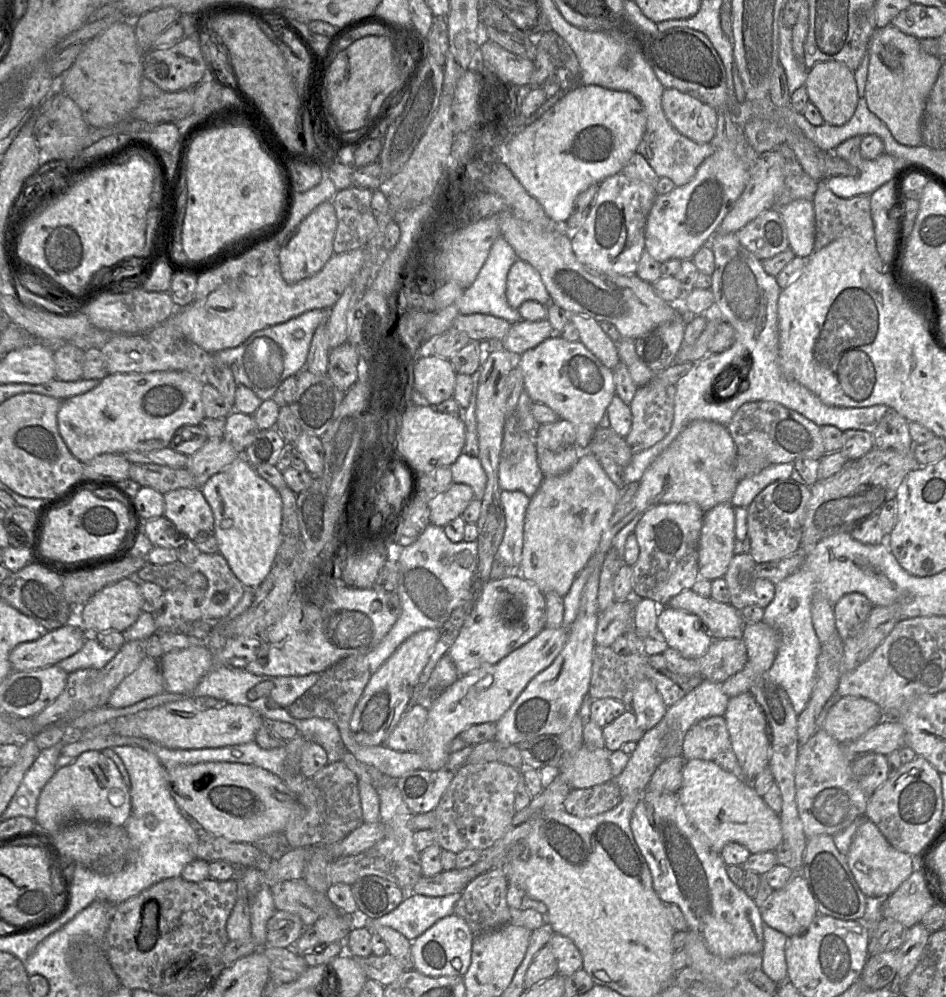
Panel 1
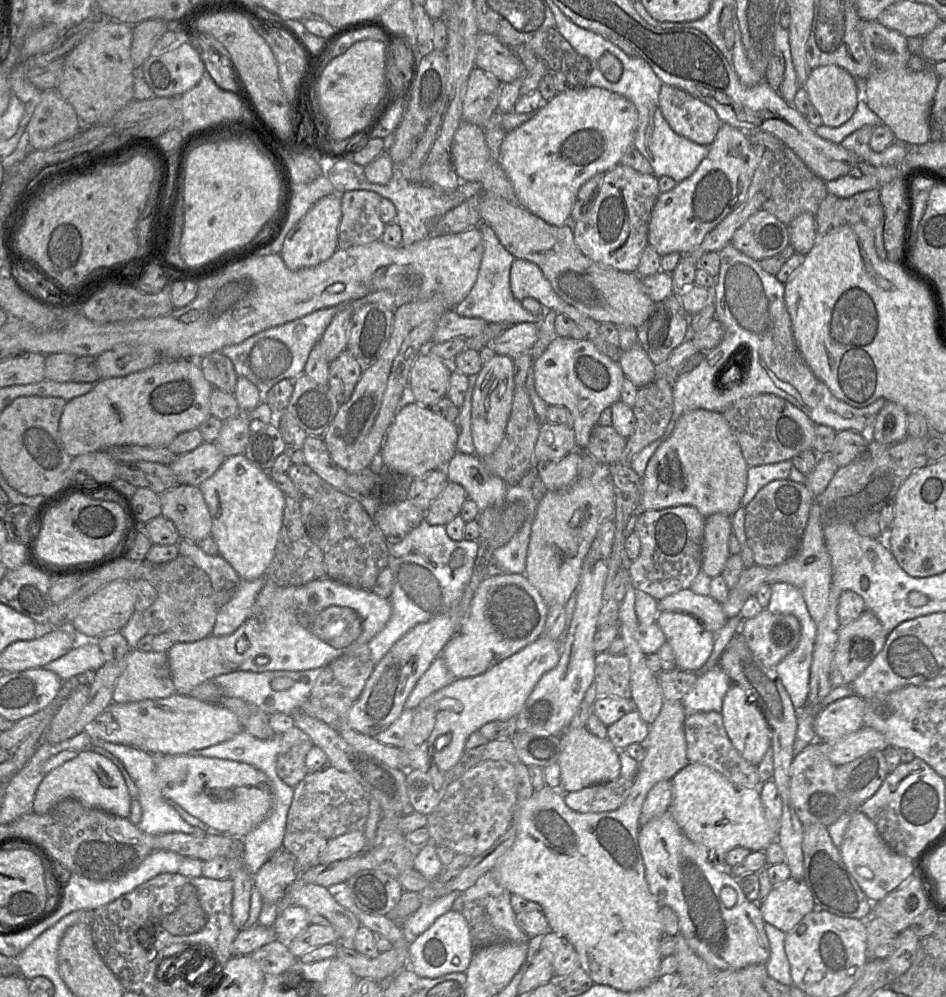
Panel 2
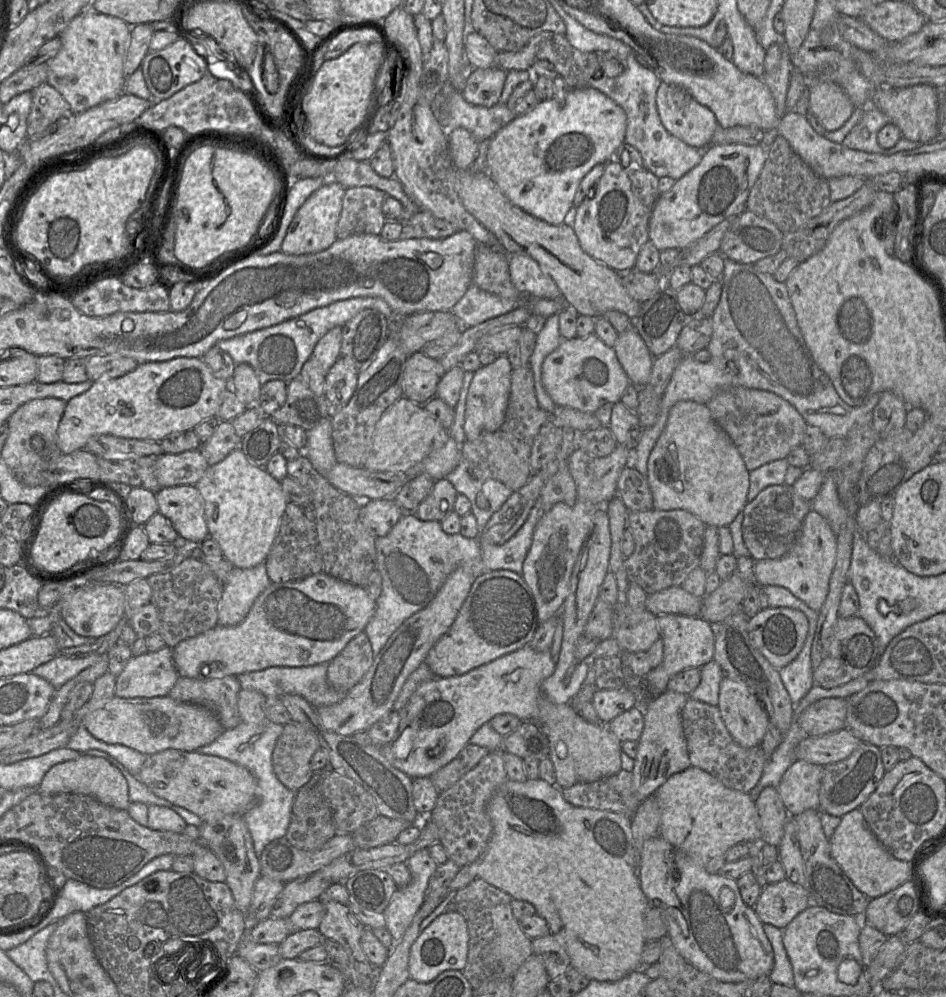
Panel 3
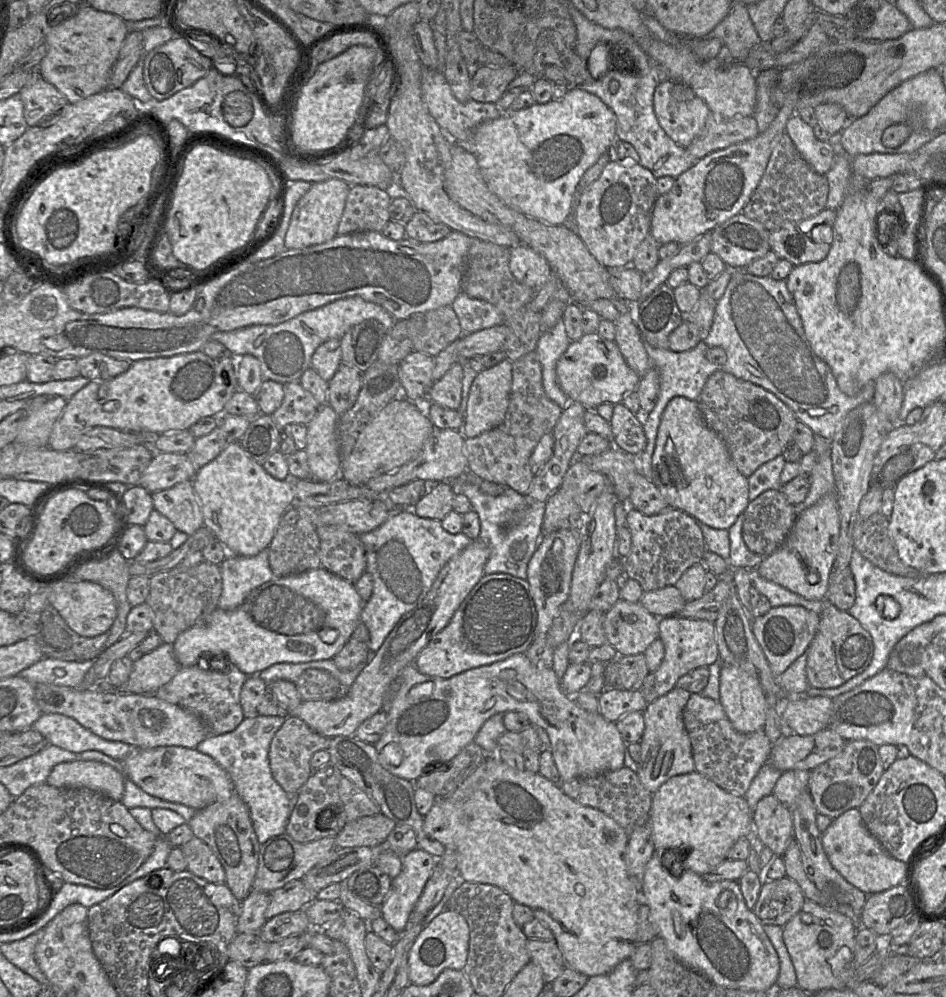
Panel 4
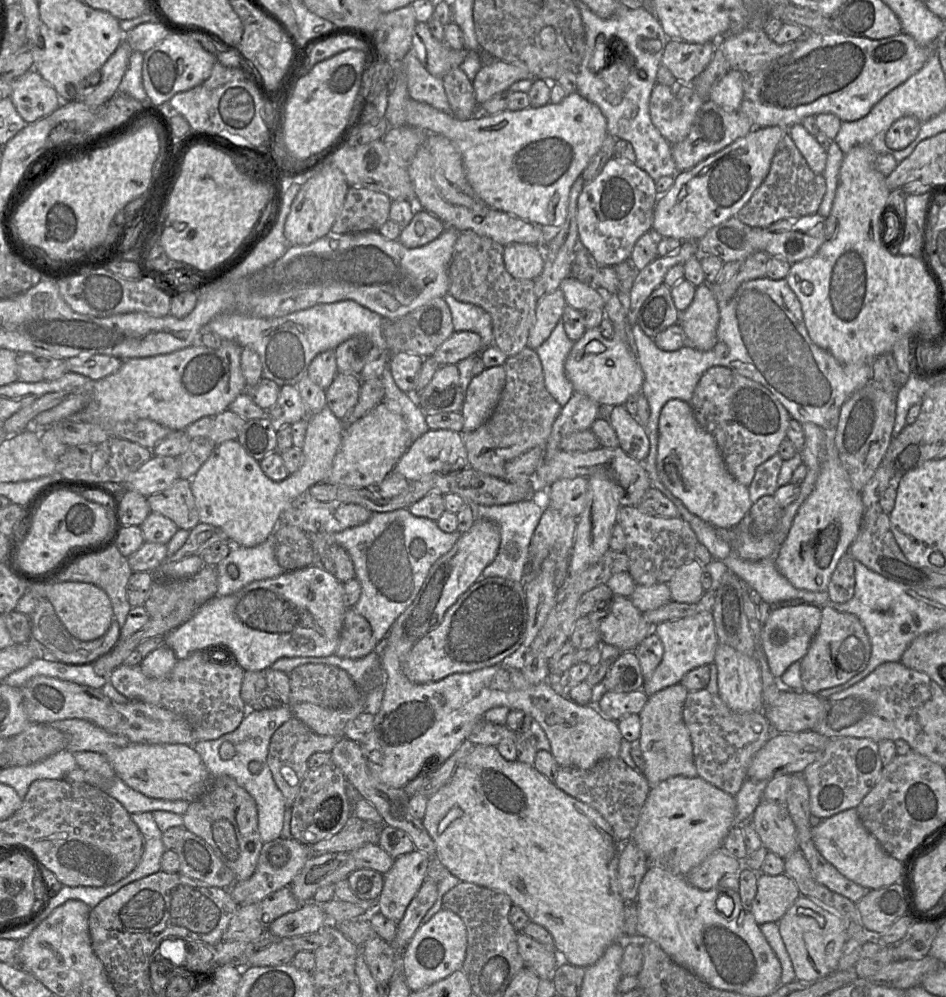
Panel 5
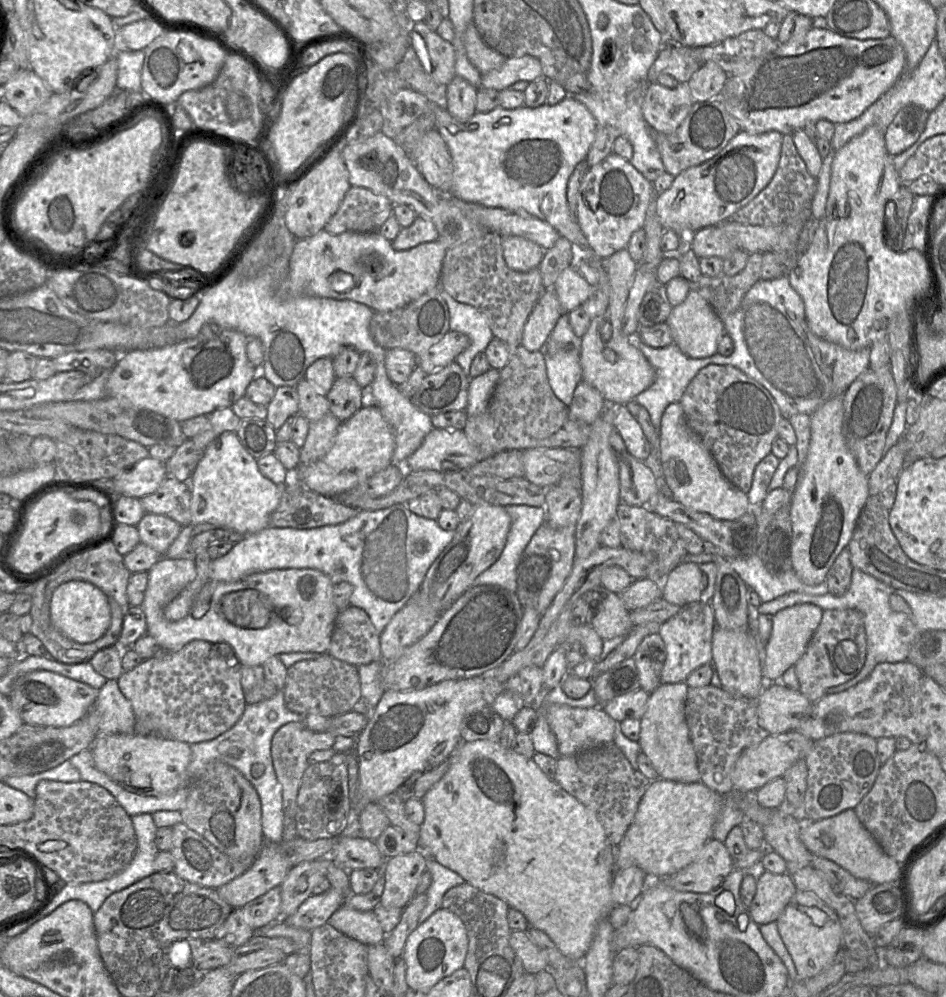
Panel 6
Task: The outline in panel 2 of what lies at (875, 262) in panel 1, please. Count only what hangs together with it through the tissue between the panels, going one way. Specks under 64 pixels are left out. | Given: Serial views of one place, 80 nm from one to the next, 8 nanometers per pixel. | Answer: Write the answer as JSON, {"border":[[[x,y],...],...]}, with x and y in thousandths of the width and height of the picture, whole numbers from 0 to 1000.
{"border":[[[928,190],[909,193],[897,199],[875,194],[862,215],[865,237],[872,237],[882,229],[906,224],[914,225],[925,235],[931,221],[934,226],[934,211]]]}

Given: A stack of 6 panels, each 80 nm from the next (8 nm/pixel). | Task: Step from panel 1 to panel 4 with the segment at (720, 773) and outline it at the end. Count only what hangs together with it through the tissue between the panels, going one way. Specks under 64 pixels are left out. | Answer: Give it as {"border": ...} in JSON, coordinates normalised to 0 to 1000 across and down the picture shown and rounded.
{"border":[[[734,773],[709,779],[689,797],[685,825],[692,853],[722,856],[722,872],[739,878],[758,871],[780,842],[797,834],[796,813],[786,798],[766,793]]]}

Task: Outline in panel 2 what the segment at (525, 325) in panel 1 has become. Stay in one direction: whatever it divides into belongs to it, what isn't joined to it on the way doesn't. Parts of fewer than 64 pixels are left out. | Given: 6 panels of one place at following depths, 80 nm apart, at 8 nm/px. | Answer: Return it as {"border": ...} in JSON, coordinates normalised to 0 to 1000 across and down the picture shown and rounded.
{"border":[[[552,323],[537,327],[518,346],[526,356],[539,359],[561,352],[569,340],[569,325]]]}

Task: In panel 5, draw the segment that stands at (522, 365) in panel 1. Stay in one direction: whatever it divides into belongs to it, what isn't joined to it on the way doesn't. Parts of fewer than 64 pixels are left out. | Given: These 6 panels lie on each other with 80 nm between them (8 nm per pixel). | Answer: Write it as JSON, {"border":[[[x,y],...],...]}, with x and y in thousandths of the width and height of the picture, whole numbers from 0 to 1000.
{"border":[[[662,324],[648,325],[648,336],[638,339],[633,328],[619,330],[607,343],[596,365],[597,376],[609,393],[632,405],[659,406],[667,396],[678,393],[681,374],[671,355],[664,347]]]}

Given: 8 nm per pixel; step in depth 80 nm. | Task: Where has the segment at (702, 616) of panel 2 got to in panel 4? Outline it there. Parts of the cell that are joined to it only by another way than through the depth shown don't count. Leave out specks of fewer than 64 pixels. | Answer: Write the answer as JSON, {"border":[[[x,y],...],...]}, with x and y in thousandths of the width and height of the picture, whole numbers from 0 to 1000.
{"border":[[[714,588],[680,594],[675,604],[687,616],[695,620],[717,617],[725,606]]]}

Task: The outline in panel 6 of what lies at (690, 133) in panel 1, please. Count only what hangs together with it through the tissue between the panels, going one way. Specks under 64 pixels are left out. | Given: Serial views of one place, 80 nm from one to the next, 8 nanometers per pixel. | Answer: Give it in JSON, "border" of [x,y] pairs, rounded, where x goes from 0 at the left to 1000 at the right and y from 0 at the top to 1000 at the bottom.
{"border":[[[687,83],[681,96],[679,114],[691,132],[709,134],[729,112],[734,101],[726,83],[711,88]]]}

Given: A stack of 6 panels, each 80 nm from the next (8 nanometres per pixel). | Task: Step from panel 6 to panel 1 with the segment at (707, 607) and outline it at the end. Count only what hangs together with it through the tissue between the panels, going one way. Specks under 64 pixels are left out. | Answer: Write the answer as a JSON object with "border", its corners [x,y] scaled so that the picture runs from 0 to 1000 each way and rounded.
{"border":[[[705,607],[699,609],[696,614],[695,631],[701,636],[705,647],[716,652],[725,661],[736,661],[745,657],[755,643],[737,618]]]}

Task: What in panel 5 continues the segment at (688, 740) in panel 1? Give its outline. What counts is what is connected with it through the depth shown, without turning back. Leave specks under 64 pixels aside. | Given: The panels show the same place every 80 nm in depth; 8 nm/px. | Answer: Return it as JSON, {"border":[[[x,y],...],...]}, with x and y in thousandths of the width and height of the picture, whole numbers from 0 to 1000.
{"border":[[[742,691],[728,693],[722,710],[722,721],[733,746],[738,778],[777,798],[790,781],[796,759],[818,735],[808,715],[774,713],[759,696]]]}

